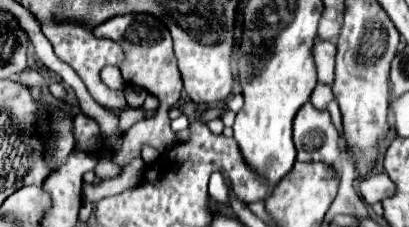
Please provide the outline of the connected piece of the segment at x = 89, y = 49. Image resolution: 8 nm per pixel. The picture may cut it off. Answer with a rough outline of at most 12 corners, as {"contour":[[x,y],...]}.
{"contour":[[70,21],[42,31],[104,109],[124,109],[124,93],[100,79],[124,51]]}

